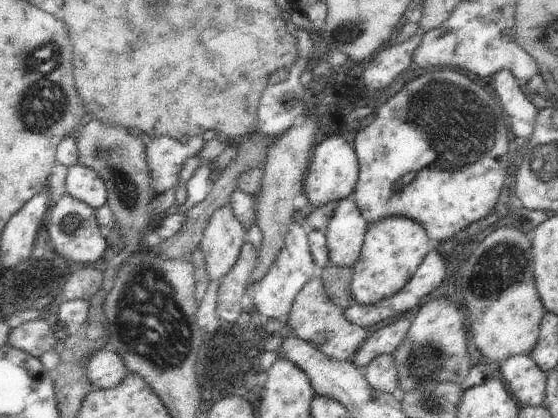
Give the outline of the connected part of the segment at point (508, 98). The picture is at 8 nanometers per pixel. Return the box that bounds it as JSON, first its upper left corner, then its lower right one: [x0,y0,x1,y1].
[493,70,539,139]

